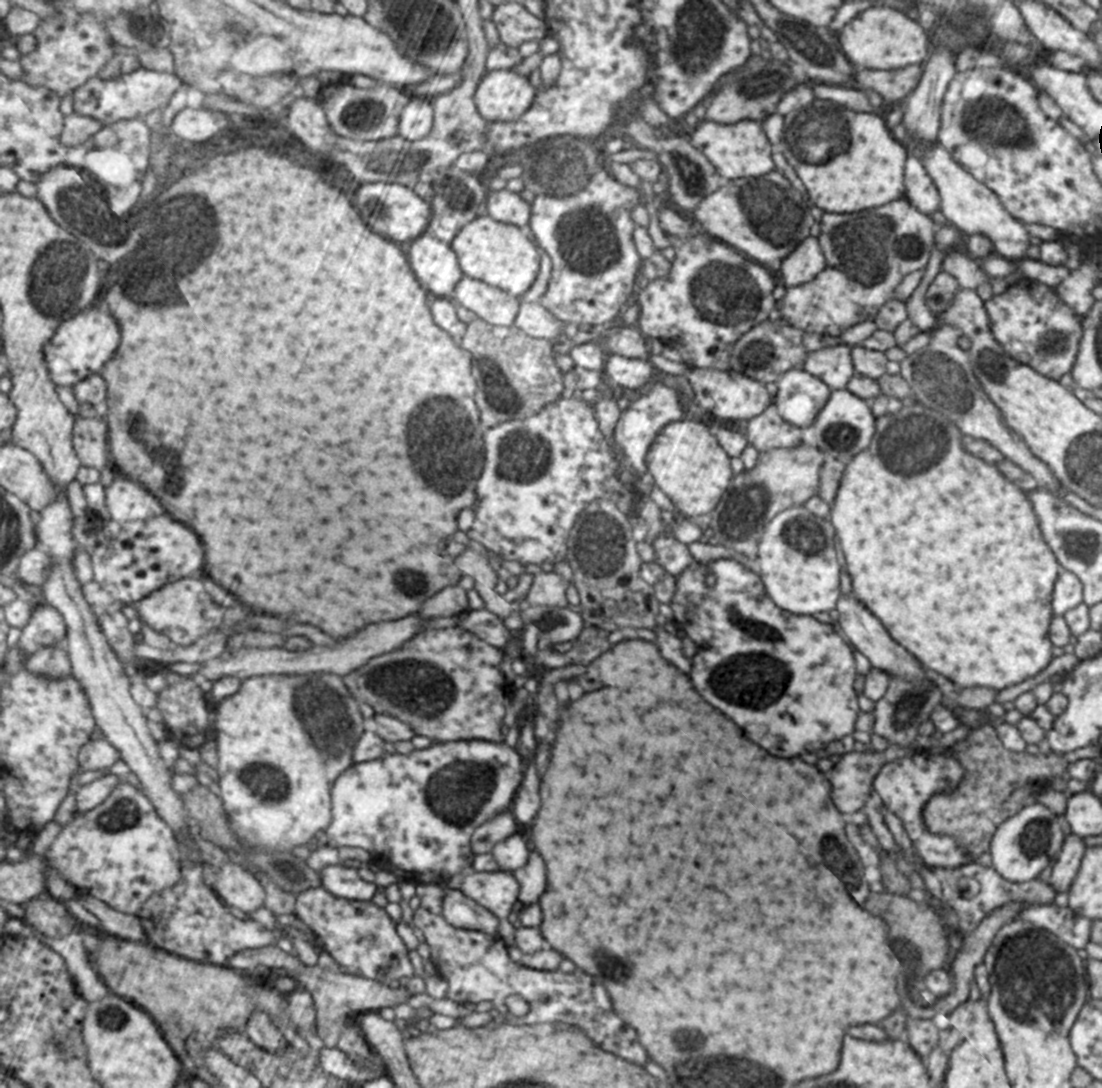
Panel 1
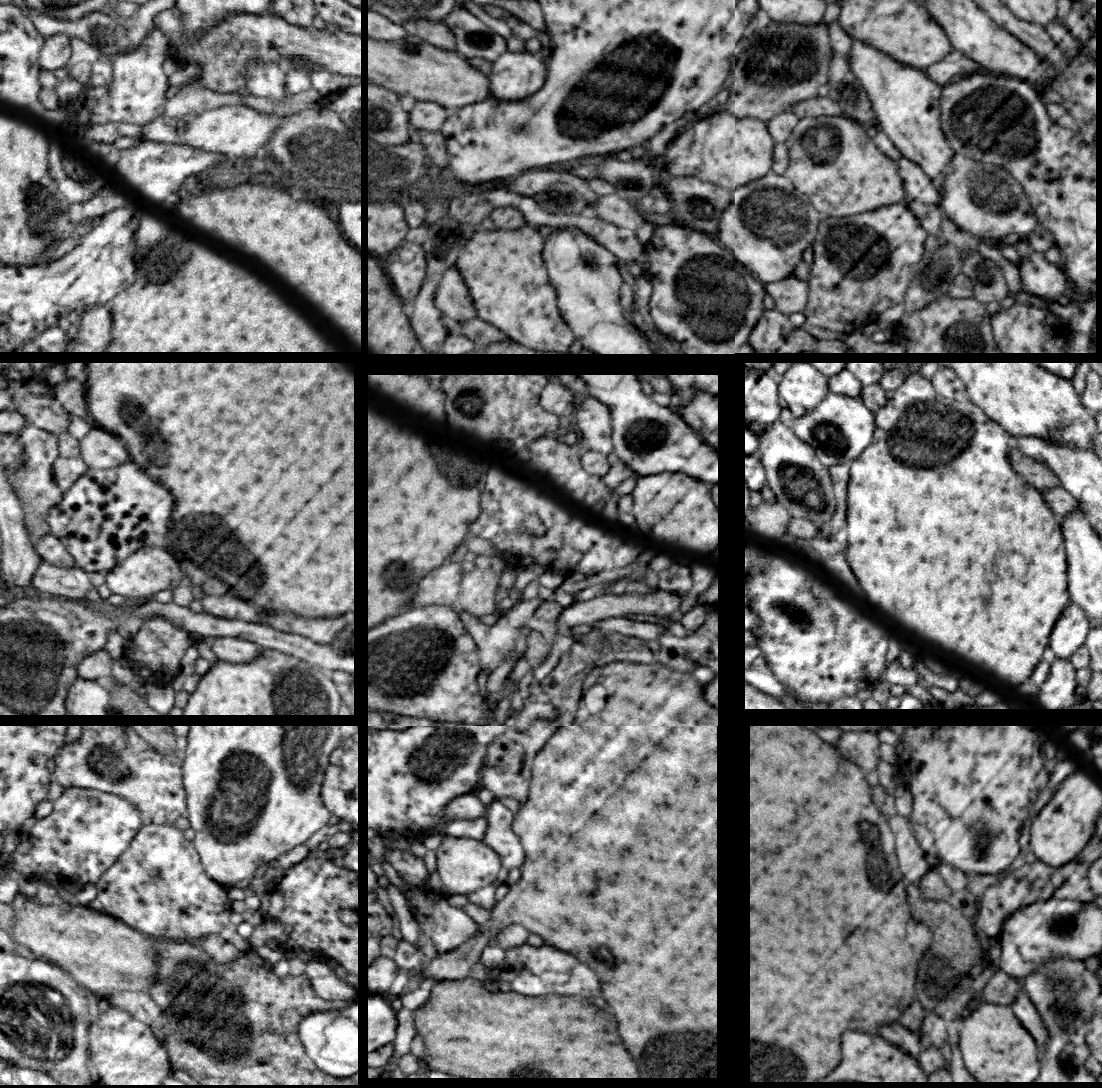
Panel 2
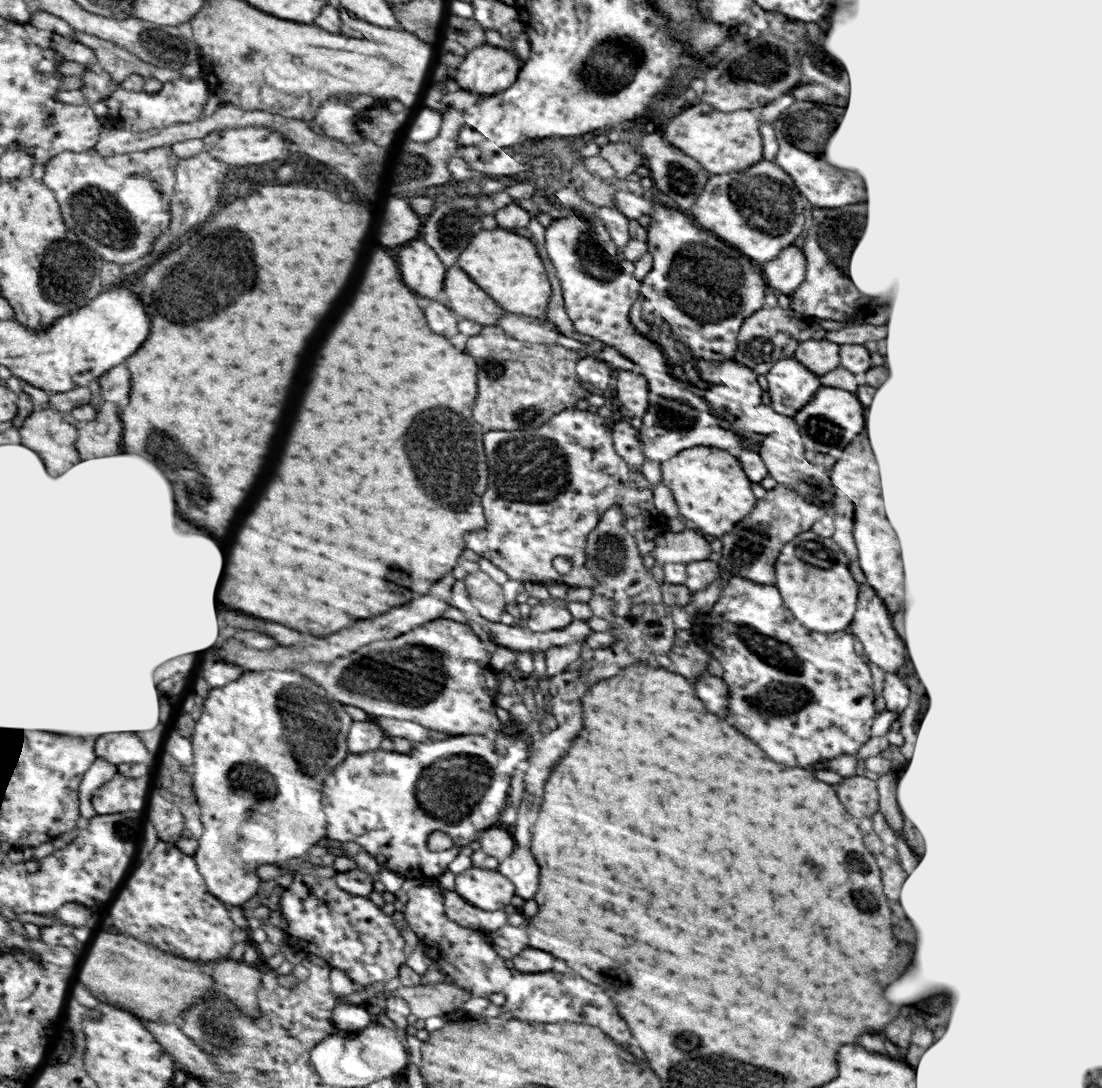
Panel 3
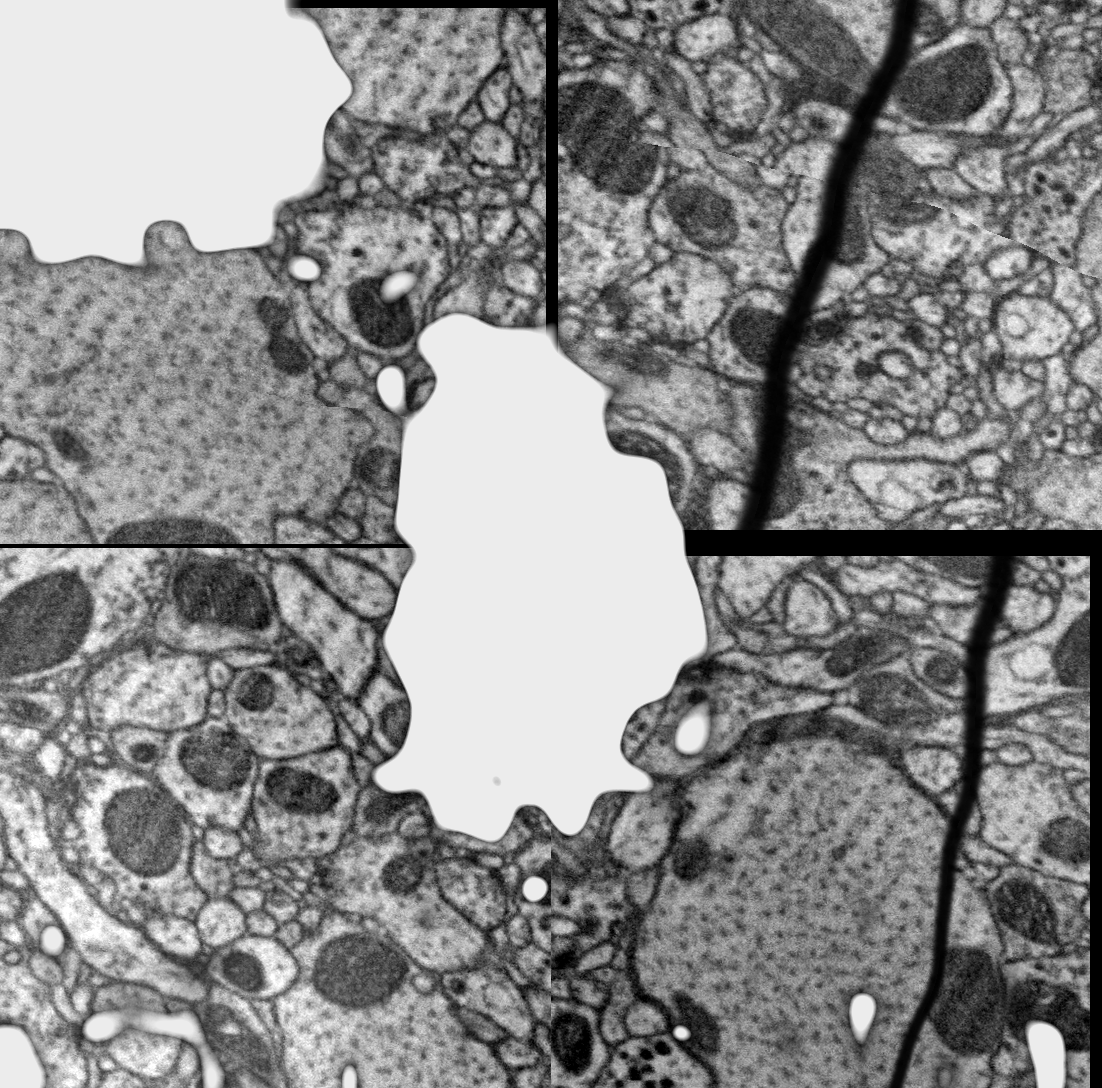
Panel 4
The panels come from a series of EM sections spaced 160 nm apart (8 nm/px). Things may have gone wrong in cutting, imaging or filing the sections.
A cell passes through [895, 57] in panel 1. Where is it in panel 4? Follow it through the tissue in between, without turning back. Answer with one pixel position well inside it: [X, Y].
[361, 589]

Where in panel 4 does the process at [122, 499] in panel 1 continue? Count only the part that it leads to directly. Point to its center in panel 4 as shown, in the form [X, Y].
[645, 1020]

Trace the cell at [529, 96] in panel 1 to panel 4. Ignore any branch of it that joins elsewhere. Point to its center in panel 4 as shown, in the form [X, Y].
[1025, 608]

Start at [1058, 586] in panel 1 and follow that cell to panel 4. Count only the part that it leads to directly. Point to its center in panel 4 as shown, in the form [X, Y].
[493, 97]

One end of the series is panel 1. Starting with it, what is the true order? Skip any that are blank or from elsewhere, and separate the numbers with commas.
1, 3, 2, 4

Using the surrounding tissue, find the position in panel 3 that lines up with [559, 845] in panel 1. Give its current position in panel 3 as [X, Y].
[552, 843]

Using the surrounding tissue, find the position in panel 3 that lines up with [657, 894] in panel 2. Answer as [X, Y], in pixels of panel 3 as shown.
[677, 925]

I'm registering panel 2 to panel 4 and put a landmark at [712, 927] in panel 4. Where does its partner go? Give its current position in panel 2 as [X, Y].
[178, 343]

